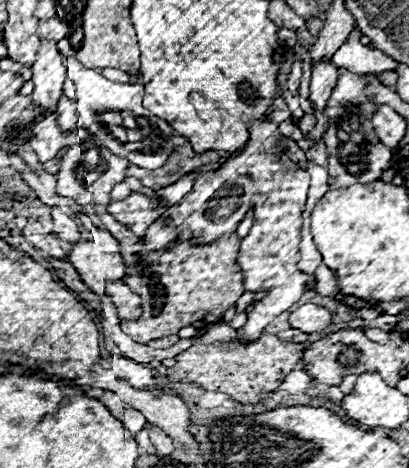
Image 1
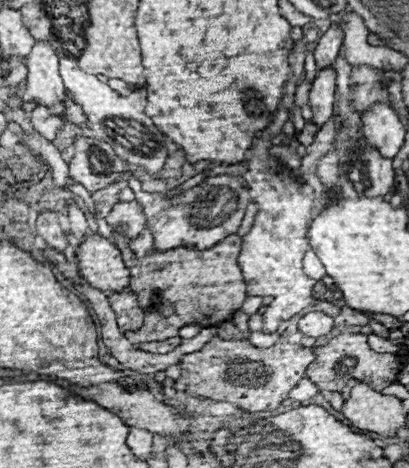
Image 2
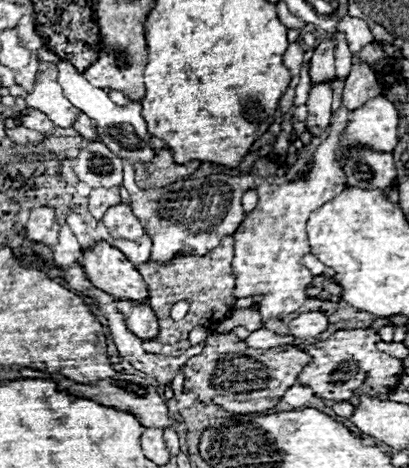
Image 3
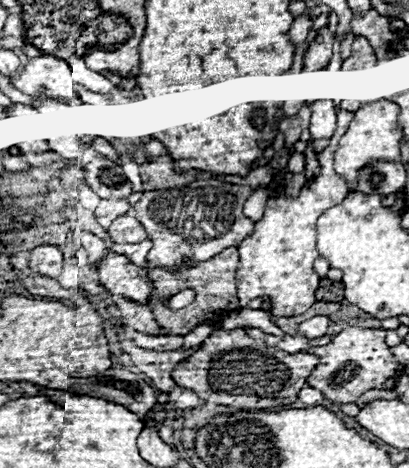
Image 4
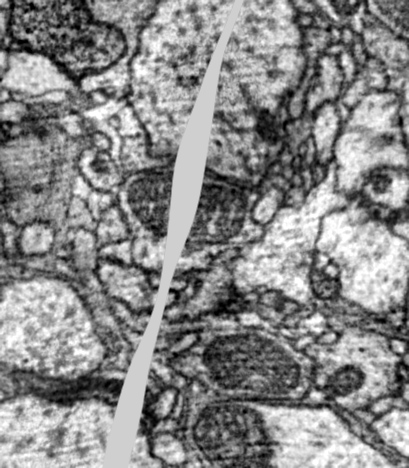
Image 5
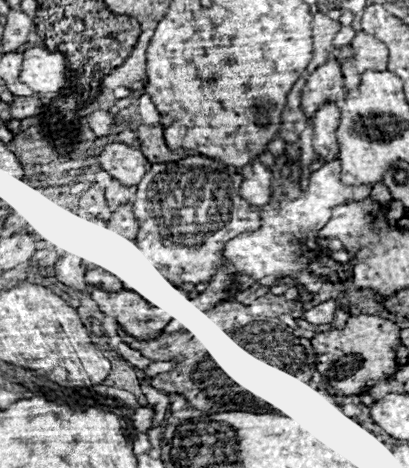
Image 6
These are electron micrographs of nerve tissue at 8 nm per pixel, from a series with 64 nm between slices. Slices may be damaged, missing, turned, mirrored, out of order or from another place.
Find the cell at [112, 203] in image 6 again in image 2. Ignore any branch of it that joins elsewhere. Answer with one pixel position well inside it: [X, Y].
[104, 200]

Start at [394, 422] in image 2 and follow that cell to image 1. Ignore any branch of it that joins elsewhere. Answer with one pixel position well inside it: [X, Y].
[375, 404]

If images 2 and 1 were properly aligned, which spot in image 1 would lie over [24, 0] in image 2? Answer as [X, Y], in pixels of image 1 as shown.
[35, 12]

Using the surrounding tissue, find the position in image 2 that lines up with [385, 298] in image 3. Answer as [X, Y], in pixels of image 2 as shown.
[385, 302]

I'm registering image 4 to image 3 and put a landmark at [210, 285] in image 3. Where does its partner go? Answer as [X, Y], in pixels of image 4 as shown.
[214, 284]

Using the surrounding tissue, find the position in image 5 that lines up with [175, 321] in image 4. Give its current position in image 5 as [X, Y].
[175, 319]

